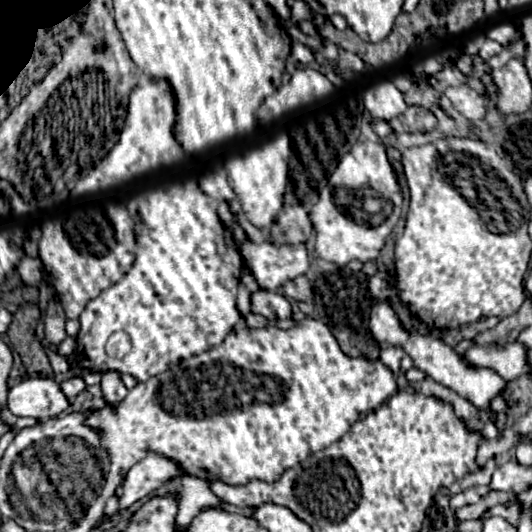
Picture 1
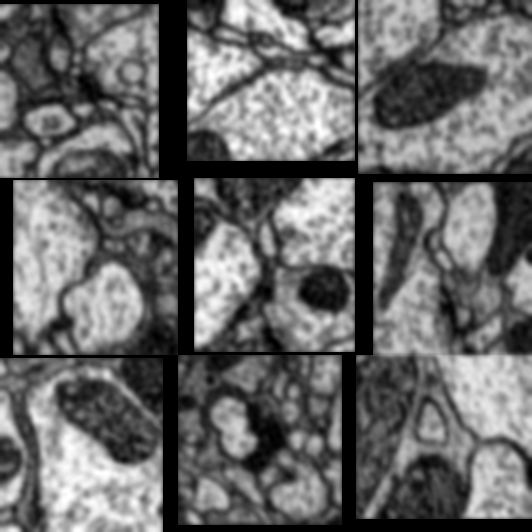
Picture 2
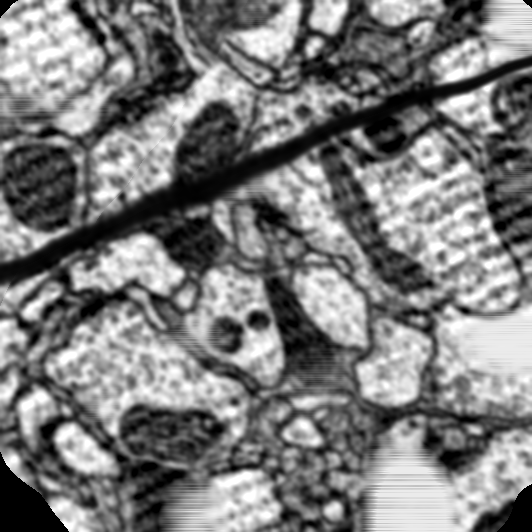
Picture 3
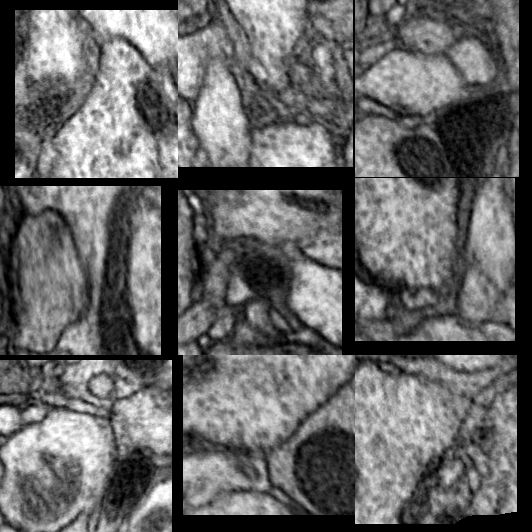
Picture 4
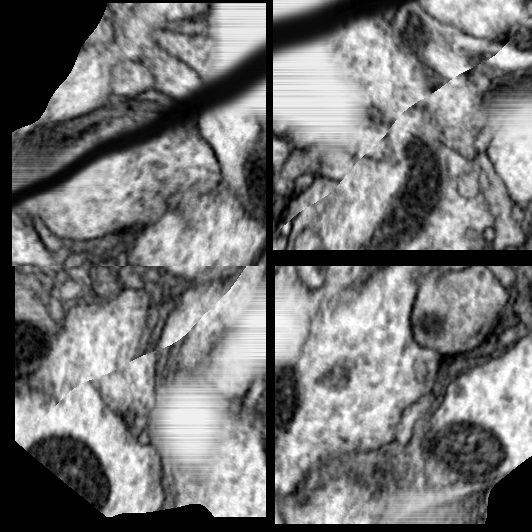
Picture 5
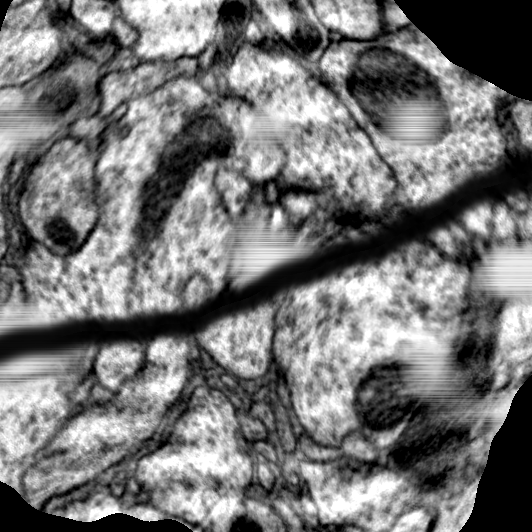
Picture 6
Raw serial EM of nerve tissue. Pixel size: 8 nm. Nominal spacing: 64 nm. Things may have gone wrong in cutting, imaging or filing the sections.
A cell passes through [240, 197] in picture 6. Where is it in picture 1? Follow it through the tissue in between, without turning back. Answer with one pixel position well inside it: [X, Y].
[268, 304]

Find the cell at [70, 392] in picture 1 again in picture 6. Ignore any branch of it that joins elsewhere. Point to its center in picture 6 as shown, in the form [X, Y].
[122, 32]

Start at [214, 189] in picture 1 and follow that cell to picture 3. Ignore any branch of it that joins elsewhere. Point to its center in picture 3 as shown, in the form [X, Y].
[313, 257]

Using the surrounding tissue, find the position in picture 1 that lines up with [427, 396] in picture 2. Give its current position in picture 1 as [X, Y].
[98, 19]

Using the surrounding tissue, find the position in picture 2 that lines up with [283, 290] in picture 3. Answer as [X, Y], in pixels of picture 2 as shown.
[494, 257]

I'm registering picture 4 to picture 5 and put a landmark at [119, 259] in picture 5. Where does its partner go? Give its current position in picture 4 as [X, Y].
[325, 121]

